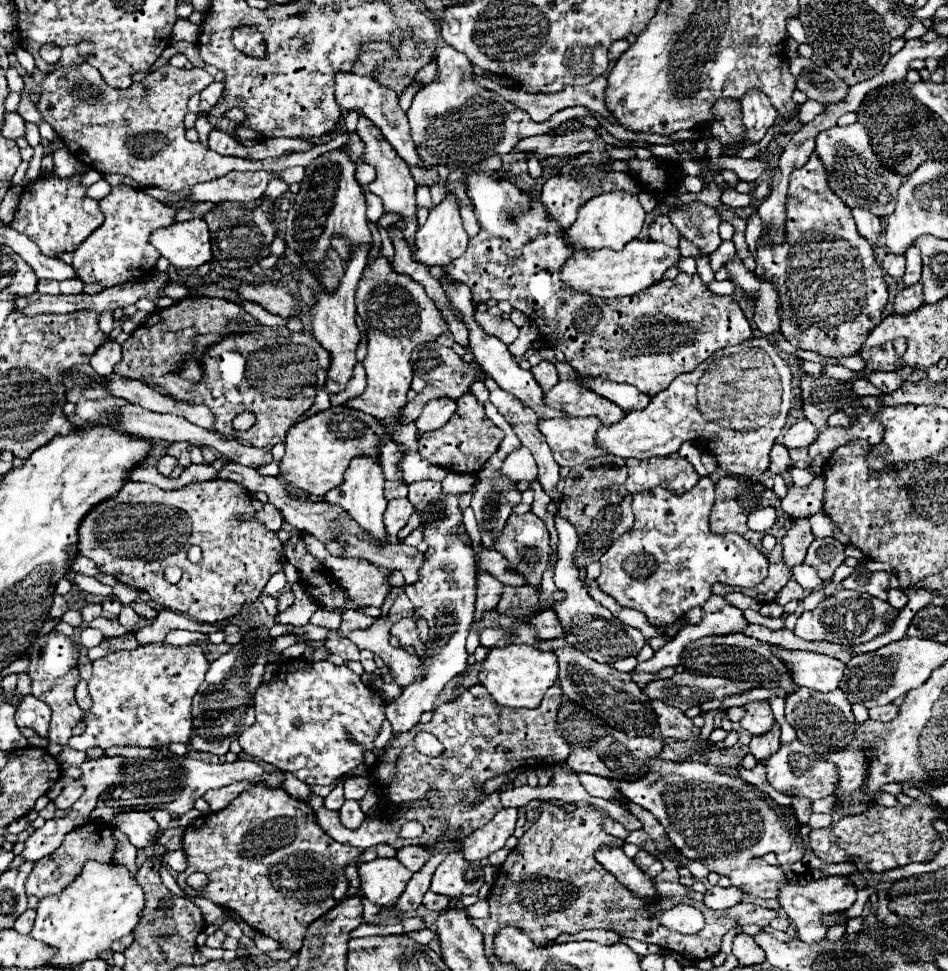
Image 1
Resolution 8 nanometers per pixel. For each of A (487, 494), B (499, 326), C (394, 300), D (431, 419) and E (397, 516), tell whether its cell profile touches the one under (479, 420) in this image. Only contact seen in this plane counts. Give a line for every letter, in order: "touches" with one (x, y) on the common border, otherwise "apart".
A: touches (500, 440)
B: apart
C: touches (427, 459)
D: touches (444, 424)
E: apart

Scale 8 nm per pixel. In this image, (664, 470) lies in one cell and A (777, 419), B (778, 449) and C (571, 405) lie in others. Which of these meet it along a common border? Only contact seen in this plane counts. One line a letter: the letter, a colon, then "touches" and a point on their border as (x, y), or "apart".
A: touches (652, 456)
B: apart
C: apart

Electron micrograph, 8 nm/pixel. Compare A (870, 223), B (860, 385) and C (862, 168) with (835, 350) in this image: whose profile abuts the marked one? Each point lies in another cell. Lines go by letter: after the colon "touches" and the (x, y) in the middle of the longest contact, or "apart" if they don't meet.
A: touches (858, 231)
B: apart
C: touches (828, 184)

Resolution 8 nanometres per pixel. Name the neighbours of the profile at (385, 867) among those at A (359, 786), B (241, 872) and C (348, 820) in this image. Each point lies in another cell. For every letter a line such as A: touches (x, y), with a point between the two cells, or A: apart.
A: apart
B: touches (377, 857)
C: apart

